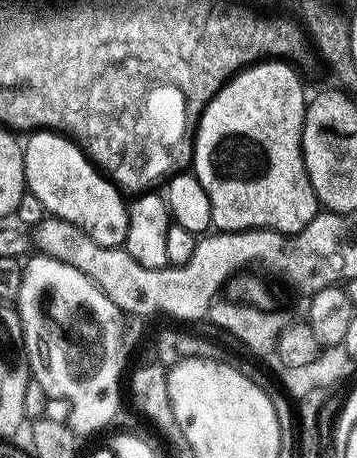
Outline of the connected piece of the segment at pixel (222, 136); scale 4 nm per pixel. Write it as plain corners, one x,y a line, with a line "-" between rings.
264,60
256,62
245,70
239,71
234,78
230,78
221,89
216,92
207,103
203,114
200,115
197,129
193,139
193,173
197,180
201,180
201,188
209,196
209,208
213,208
211,225
216,231
226,232
228,230
276,230
282,234
299,234
309,220
320,213
321,207
317,196
314,194
313,186
310,184
309,176
306,174
306,166
303,163
302,154
302,130
303,121
306,118
308,106
308,95
303,95
303,82
299,74
294,70
292,63
287,60

